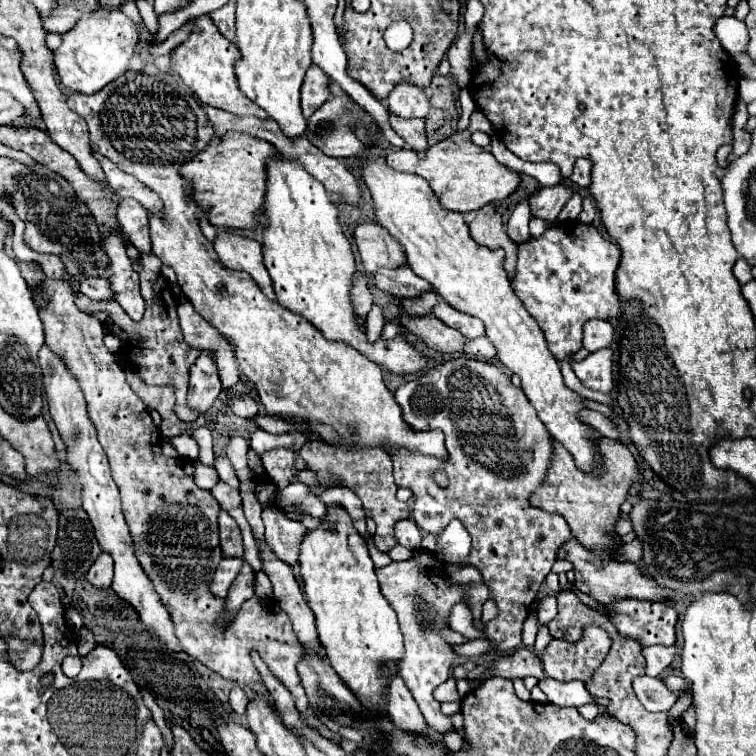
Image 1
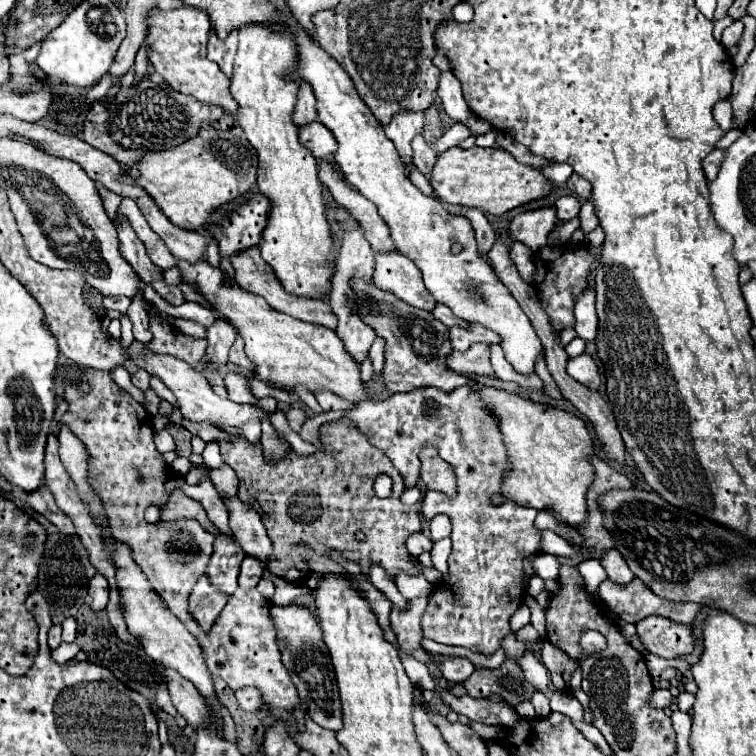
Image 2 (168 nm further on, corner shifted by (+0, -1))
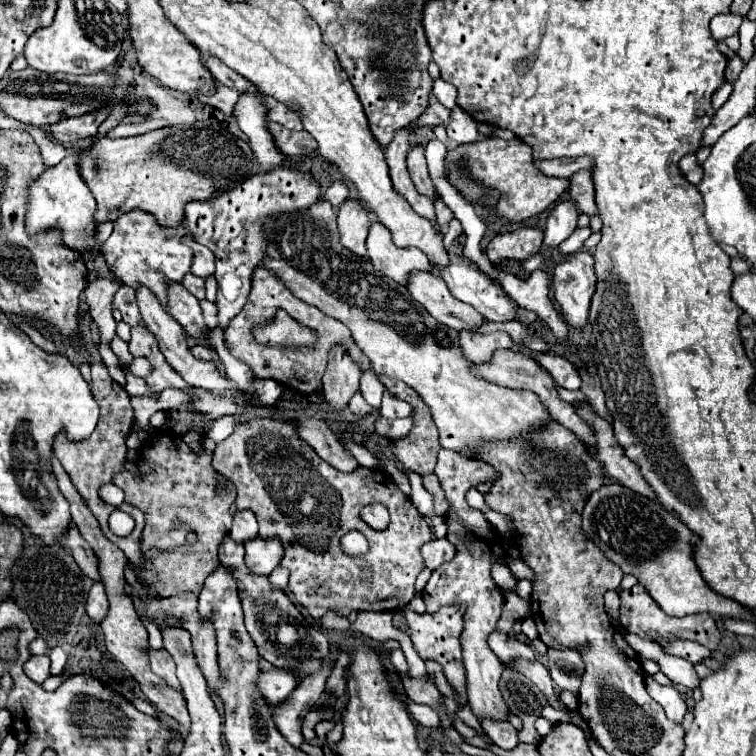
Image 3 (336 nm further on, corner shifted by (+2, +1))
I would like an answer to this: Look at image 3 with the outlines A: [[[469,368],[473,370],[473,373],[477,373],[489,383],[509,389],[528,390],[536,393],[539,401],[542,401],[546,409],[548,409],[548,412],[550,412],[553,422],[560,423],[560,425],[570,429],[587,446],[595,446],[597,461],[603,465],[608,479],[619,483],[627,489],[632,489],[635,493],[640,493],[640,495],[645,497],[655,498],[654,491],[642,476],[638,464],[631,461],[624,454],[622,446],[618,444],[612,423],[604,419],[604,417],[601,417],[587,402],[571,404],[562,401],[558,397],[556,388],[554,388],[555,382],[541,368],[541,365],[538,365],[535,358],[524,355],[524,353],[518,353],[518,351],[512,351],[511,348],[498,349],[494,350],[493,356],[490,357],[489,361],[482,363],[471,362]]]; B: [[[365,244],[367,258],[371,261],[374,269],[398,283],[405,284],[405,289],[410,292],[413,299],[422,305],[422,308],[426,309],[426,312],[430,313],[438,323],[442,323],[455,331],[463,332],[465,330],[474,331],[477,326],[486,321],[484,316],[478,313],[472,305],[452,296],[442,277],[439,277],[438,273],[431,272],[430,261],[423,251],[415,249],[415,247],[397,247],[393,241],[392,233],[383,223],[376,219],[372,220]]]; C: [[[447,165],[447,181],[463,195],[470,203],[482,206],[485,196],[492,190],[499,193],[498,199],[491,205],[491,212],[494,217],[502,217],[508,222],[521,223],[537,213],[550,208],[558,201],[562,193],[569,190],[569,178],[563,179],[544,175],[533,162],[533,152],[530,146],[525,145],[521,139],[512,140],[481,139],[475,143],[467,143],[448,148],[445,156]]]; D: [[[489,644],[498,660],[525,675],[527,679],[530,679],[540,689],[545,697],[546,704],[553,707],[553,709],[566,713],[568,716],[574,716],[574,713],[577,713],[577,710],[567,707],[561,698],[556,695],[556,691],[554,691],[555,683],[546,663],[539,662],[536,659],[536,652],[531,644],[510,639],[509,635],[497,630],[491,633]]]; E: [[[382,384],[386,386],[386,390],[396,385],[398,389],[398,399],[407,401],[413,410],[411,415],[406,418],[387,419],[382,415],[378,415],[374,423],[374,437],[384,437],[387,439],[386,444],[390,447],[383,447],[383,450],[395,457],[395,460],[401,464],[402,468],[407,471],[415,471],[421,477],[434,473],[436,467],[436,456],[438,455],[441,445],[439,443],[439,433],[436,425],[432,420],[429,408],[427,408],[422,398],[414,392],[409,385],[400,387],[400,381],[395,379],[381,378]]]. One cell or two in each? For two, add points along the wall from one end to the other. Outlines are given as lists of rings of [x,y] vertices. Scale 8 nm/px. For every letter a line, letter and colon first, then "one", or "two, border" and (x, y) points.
A: two, border (573, 404), (575, 412), (591, 429), (595, 445)
B: two, border (430, 272), (423, 270), (412, 271), (406, 278), (405, 283)
C: one
D: two, border (536, 659), (531, 661), (518, 657), (508, 665)
E: two, border (414, 413), (412, 426), (406, 435), (389, 443)

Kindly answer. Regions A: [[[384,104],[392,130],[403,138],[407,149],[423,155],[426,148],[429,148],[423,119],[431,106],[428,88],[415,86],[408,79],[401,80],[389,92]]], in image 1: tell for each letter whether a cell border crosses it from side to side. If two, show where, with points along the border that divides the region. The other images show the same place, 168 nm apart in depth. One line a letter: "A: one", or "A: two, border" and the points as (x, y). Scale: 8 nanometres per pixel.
A: two, border (386, 109), (389, 108), (402, 117), (420, 117), (422, 119)

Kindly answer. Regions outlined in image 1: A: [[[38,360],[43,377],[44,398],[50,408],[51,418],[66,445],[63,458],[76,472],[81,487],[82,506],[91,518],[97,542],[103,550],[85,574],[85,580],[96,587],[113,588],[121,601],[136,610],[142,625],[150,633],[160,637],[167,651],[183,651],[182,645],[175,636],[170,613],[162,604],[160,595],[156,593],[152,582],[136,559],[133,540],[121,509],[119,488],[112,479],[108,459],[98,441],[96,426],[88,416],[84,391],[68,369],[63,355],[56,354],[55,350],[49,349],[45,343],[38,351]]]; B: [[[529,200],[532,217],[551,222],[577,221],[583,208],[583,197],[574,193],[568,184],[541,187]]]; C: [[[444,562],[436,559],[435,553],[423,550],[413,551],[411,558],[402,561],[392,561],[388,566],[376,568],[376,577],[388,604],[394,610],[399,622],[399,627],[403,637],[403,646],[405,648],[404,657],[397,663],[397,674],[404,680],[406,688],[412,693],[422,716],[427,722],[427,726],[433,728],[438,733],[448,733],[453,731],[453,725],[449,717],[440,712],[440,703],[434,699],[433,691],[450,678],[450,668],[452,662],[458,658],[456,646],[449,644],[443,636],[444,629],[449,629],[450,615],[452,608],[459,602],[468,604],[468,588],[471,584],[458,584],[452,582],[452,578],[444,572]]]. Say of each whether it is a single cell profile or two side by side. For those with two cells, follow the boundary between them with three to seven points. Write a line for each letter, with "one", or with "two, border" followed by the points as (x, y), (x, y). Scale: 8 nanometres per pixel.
A: two, border (103, 552), (106, 551), (111, 556), (113, 562), (111, 586)
B: two, border (573, 192), (559, 211), (557, 220)
C: one

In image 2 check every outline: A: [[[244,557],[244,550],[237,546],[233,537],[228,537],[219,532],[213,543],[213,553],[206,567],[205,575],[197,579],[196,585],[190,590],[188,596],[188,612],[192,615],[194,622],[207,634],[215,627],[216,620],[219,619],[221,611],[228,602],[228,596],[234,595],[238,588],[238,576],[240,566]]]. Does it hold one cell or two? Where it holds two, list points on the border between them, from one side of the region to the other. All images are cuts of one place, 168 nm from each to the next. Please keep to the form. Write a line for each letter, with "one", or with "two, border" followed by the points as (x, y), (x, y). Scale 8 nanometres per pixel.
A: two, border (205, 574), (211, 585), (227, 596)

